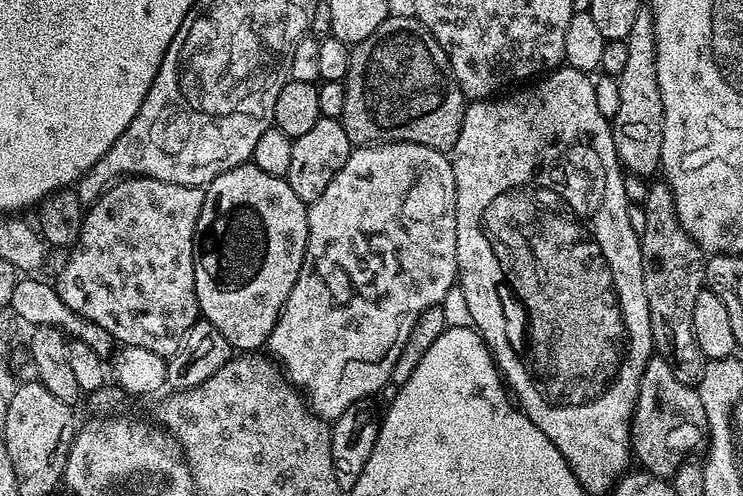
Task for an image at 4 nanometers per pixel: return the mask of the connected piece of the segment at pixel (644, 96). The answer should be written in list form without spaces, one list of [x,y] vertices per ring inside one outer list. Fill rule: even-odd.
[[[641,6],[638,10],[638,18],[634,18],[634,26],[630,26],[630,34],[627,38],[626,51],[630,53],[626,57],[626,70],[618,77],[618,90],[620,91],[620,105],[618,114],[610,122],[612,125],[612,137],[616,147],[616,157],[621,165],[631,175],[643,178],[652,178],[656,172],[661,171],[660,155],[662,154],[662,90],[658,90],[658,66],[656,65],[656,39],[654,38],[654,18],[652,10],[647,6]]]

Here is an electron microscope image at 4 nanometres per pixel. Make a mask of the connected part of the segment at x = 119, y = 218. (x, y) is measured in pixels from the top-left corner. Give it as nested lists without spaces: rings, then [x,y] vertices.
[[[128,176],[121,178],[111,186],[104,189],[104,193],[96,200],[91,201],[90,207],[84,214],[84,225],[80,228],[80,236],[76,239],[74,247],[67,253],[68,261],[60,272],[60,277],[54,280],[56,292],[61,296],[62,302],[91,322],[96,322],[112,336],[113,341],[121,345],[142,347],[145,350],[154,351],[162,357],[169,357],[176,353],[182,338],[194,326],[196,320],[201,319],[200,303],[196,297],[194,286],[194,266],[196,254],[194,241],[196,239],[196,223],[202,214],[202,202],[204,201],[204,188],[191,188],[190,186],[178,186],[174,182],[162,182],[149,176]]]

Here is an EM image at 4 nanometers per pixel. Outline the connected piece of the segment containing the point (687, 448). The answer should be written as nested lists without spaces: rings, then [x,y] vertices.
[[[656,354],[653,355],[652,359],[648,361],[646,367],[644,367],[644,373],[640,379],[640,389],[638,390],[638,398],[636,399],[636,405],[634,406],[634,412],[632,414],[632,455],[638,461],[640,460],[639,467],[643,471],[654,474],[655,476],[662,476],[665,478],[672,477],[678,470],[678,466],[682,466],[691,456],[691,452],[696,452],[705,447],[708,438],[708,423],[706,422],[706,410],[702,410],[702,398],[696,393],[693,385],[687,384],[686,382],[678,382],[678,378],[674,374],[671,363],[665,360],[663,356]]]

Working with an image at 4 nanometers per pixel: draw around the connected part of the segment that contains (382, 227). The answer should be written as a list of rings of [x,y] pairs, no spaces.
[[[397,140],[394,144],[353,147],[342,170],[334,174],[330,186],[326,186],[326,190],[322,190],[320,197],[313,204],[308,205],[308,241],[302,270],[298,270],[298,282],[294,282],[294,290],[290,290],[290,298],[286,298],[278,322],[268,336],[267,351],[271,359],[282,369],[285,377],[293,385],[302,389],[313,413],[321,420],[334,422],[347,408],[372,398],[368,396],[374,395],[384,383],[387,385],[391,381],[394,362],[398,362],[398,354],[402,354],[402,346],[410,338],[410,330],[414,330],[414,322],[418,322],[418,318],[427,308],[434,308],[442,303],[457,280],[456,187],[451,159],[437,148],[407,144],[401,140]]]

